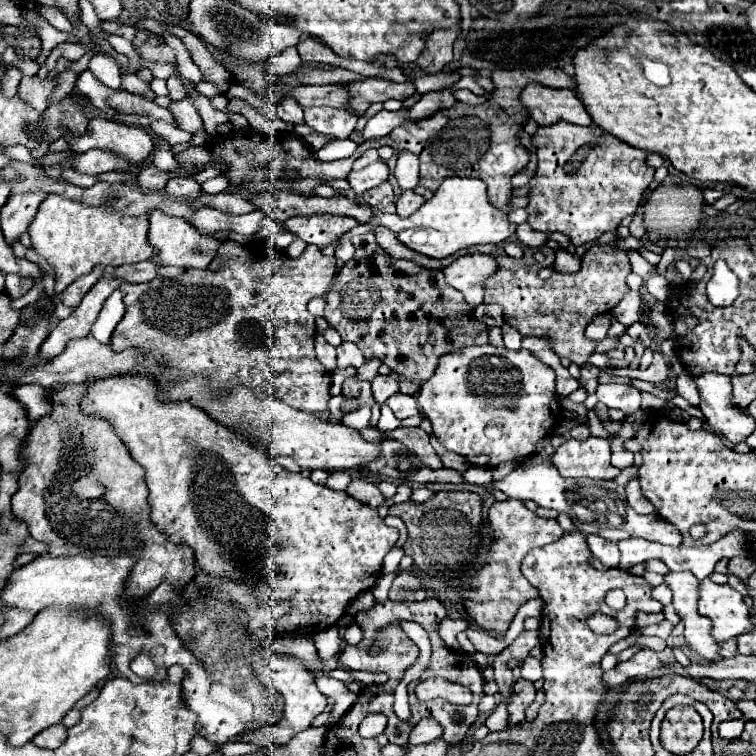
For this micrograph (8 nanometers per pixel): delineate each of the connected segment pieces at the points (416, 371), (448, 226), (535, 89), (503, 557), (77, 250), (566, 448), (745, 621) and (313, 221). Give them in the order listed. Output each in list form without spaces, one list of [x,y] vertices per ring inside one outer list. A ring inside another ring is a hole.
[[[372,232],[352,238],[356,254],[348,260],[336,274],[334,288],[326,294],[326,314],[330,326],[334,326],[342,340],[354,342],[366,358],[380,358],[394,372],[400,372],[404,378],[412,382],[426,382],[442,354],[488,342],[488,326],[480,324],[474,318],[472,306],[464,302],[464,296],[444,282],[440,270],[428,270],[412,260],[396,260],[388,258],[380,246],[376,246],[376,236]]]
[[[460,176],[444,178],[434,196],[426,200],[416,210],[416,214],[408,218],[390,214],[388,228],[396,234],[396,238],[402,244],[430,258],[446,258],[462,248],[478,244],[500,244],[506,238],[510,238],[516,230],[516,226],[508,222],[508,214],[492,206],[492,202],[488,200],[486,182],[482,178],[460,178]]]
[[[532,82],[532,86],[524,86],[520,102],[528,106],[528,114],[532,114],[532,120],[538,124],[552,124],[556,120],[566,120],[580,126],[592,124],[592,118],[588,116],[584,104],[572,90],[552,90],[548,86]]]
[[[504,500],[504,502],[494,502],[488,520],[494,526],[494,536],[496,542],[492,544],[492,556],[488,558],[488,564],[472,578],[470,582],[470,592],[466,592],[466,610],[470,618],[488,632],[494,634],[506,634],[514,614],[524,602],[512,602],[512,598],[530,598],[538,596],[536,588],[528,584],[528,580],[520,574],[520,560],[536,546],[546,546],[562,538],[564,530],[560,524],[552,518],[540,518],[536,512],[528,510],[524,502],[520,500]]]
[[[50,194],[38,208],[28,234],[34,250],[54,268],[56,292],[60,294],[82,274],[88,274],[96,264],[120,266],[148,260],[156,250],[148,244],[148,214],[124,216],[106,206],[88,206],[84,202]]]
[[[596,436],[586,440],[564,440],[564,444],[556,448],[552,462],[566,478],[612,480],[620,474],[620,470],[610,462],[610,442]]]
[[[710,578],[702,580],[702,616],[712,618],[716,642],[726,642],[754,628],[744,596],[728,584],[714,584]]]
[[[316,214],[316,216],[308,216],[308,218],[288,218],[284,222],[284,226],[298,234],[306,244],[314,244],[318,248],[324,248],[330,240],[334,240],[336,236],[342,236],[344,232],[348,232],[350,228],[356,226],[354,218],[348,216],[338,216],[338,214]]]

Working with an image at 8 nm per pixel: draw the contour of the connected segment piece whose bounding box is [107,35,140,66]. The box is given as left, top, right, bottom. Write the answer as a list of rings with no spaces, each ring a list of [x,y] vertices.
[[[108,35],[107,38],[108,42],[116,52],[127,56],[132,66],[139,66],[140,56],[133,48],[131,41],[118,35]]]

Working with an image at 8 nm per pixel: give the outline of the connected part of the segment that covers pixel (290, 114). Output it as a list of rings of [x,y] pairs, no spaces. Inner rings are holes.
[[[282,96],[282,98],[280,98],[278,116],[280,116],[284,122],[290,122],[290,124],[302,124],[302,122],[304,122],[302,108],[300,108],[298,102],[294,102],[294,98],[290,98],[290,96]]]

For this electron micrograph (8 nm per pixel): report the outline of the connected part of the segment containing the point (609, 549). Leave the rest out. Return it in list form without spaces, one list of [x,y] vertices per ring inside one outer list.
[[[588,534],[586,542],[588,542],[588,548],[590,548],[592,556],[598,558],[606,568],[616,568],[618,566],[620,552],[618,552],[618,546],[614,542],[608,542],[608,540],[604,540],[596,534]]]

